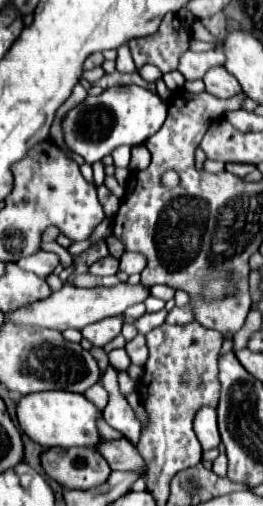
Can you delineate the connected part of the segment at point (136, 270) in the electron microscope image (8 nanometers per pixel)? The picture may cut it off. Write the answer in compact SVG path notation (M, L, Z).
M125 252L120 258L120 270L131 274L141 274L147 266L147 258L139 252Z

